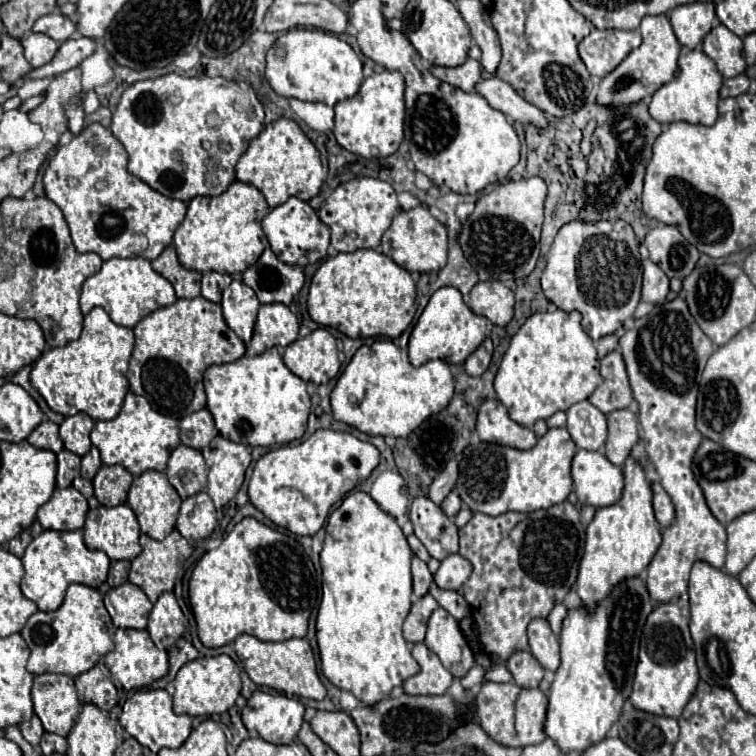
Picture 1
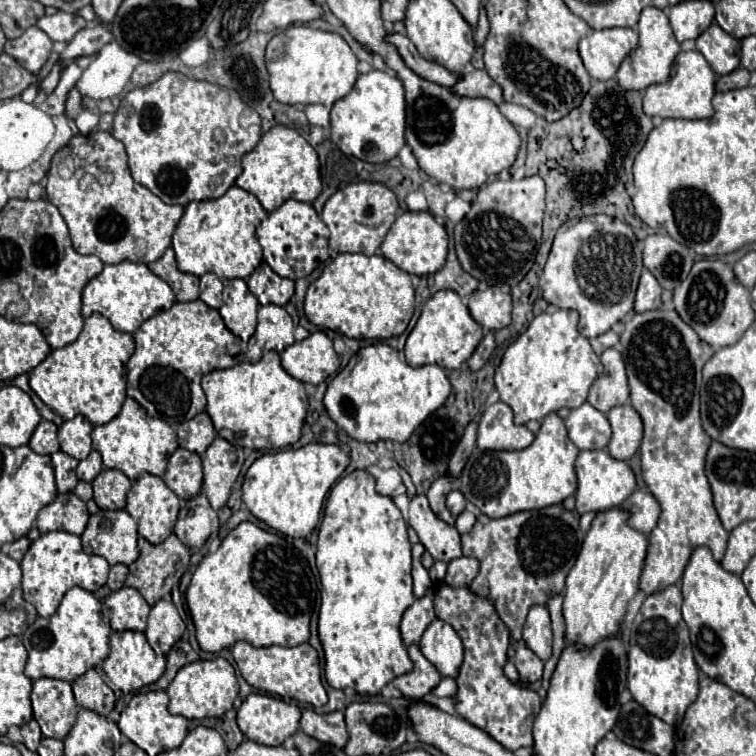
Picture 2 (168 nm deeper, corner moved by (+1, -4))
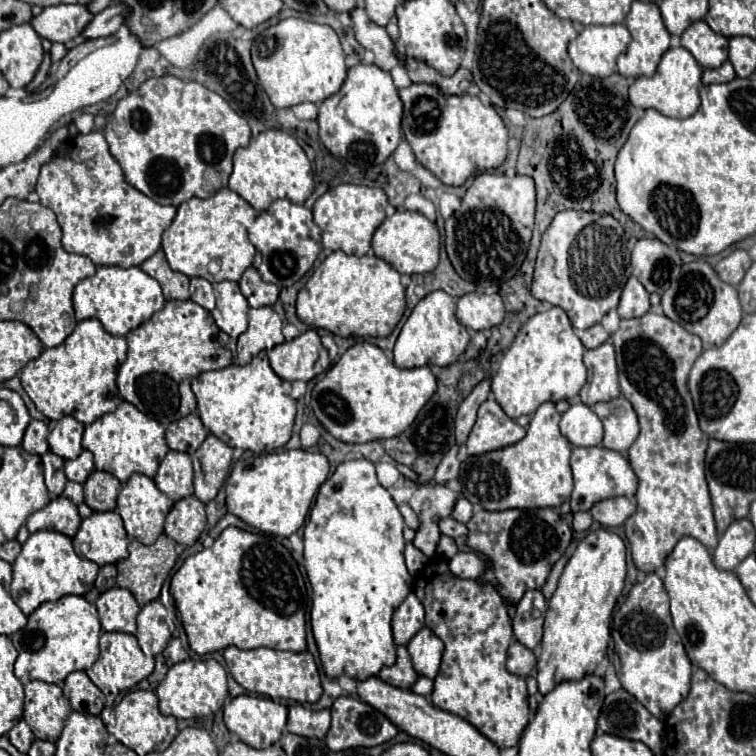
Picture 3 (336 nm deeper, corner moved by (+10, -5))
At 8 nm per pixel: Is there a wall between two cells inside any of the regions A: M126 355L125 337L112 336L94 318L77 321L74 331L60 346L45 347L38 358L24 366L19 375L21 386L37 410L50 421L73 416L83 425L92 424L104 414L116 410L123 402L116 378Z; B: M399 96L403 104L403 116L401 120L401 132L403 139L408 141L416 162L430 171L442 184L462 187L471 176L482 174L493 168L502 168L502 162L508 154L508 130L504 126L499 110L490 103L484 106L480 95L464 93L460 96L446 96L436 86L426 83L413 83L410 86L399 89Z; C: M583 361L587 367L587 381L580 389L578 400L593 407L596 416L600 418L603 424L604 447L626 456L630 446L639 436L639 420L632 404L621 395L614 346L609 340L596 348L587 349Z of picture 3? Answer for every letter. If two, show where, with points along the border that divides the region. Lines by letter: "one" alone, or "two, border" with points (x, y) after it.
A: one
B: one
C: two, border (620, 396), (608, 401), (600, 401), (593, 407)

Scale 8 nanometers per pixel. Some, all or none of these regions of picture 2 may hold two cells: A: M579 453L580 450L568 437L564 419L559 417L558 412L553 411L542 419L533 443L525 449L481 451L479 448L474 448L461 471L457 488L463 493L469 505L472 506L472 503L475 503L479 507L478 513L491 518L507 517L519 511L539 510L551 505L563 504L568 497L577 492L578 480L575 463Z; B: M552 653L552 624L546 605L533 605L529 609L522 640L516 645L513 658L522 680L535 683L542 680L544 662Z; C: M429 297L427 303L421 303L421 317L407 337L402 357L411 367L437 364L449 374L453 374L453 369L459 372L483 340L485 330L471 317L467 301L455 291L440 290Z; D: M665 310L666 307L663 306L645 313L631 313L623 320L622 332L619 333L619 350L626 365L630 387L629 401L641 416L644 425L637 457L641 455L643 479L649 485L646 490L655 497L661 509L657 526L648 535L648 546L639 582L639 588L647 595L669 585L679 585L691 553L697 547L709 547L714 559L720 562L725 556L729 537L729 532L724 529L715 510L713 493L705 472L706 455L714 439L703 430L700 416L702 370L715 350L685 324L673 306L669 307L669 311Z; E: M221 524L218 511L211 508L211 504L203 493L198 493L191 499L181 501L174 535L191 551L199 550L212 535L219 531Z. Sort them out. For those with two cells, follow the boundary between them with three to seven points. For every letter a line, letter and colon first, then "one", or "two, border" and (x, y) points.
A: one
B: two, border (521, 641), (532, 651), (543, 662)
C: one
D: one
E: one

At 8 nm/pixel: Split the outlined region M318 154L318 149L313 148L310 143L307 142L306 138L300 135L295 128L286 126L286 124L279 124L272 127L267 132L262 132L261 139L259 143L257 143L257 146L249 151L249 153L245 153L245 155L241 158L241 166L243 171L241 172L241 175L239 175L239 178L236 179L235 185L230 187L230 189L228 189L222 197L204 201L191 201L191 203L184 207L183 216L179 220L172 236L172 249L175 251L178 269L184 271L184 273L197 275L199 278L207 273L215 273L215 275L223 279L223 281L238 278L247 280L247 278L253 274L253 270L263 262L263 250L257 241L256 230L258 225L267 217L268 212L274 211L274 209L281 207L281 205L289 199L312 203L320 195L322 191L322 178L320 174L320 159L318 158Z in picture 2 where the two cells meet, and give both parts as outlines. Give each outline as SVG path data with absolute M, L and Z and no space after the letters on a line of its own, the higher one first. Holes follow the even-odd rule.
M279 124L262 132L257 146L241 158L243 171L237 187L257 197L265 211L277 209L289 199L312 203L322 191L319 151L313 148L295 128Z
M237 184L217 199L191 201L184 207L183 216L172 236L178 269L199 278L215 273L223 281L247 280L263 262L263 250L257 241L256 230L267 214L257 197L237 187Z

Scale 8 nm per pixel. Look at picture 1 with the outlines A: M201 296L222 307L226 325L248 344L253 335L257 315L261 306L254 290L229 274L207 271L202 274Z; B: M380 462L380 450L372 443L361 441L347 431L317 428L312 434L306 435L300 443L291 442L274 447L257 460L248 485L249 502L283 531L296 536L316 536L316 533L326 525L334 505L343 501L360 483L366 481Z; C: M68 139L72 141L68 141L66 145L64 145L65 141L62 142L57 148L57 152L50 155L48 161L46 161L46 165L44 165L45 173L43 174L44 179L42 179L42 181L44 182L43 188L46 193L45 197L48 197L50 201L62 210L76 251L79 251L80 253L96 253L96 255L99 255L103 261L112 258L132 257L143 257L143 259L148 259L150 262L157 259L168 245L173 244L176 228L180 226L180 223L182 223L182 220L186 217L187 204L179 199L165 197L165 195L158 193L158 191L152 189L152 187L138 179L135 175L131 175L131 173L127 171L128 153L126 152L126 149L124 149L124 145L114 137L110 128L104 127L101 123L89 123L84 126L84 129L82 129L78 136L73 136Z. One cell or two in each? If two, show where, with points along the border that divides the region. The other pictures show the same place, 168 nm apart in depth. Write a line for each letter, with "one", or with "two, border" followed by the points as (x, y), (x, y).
A: two, border (230, 278), (223, 288), (220, 303)
B: one
C: one

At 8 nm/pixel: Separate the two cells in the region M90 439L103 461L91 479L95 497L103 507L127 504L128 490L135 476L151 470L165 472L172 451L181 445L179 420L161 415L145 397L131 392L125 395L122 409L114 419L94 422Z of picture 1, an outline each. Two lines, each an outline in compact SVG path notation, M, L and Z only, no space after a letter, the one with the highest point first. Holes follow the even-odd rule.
M127 393L120 413L110 420L100 420L94 422L94 427L90 434L93 447L97 447L103 465L120 465L125 467L133 476L142 475L146 471L165 472L168 458L178 445L181 445L179 420L172 417L161 415L151 407L145 397L135 395L135 393Z
M102 465L93 482L94 494L103 507L127 504L128 490L135 476L120 465Z

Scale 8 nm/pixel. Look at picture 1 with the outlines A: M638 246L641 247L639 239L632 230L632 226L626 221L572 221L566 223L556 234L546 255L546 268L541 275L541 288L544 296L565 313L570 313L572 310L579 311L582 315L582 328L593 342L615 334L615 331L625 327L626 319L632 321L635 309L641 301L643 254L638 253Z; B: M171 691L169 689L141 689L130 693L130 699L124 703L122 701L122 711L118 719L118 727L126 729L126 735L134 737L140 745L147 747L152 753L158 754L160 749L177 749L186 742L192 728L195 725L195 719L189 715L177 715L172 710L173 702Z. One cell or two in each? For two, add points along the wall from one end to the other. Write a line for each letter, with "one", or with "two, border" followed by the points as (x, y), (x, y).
A: one
B: one

